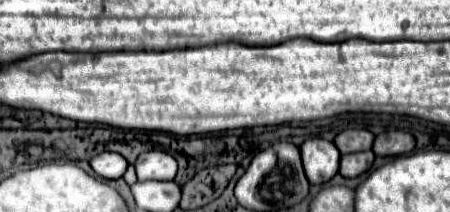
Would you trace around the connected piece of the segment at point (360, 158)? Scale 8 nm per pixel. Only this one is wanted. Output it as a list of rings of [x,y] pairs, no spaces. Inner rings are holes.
[[[362,151],[362,153],[352,153],[352,155],[342,155],[340,161],[340,175],[354,179],[358,175],[362,175],[364,171],[368,171],[372,167],[374,161],[374,153],[372,151]]]

